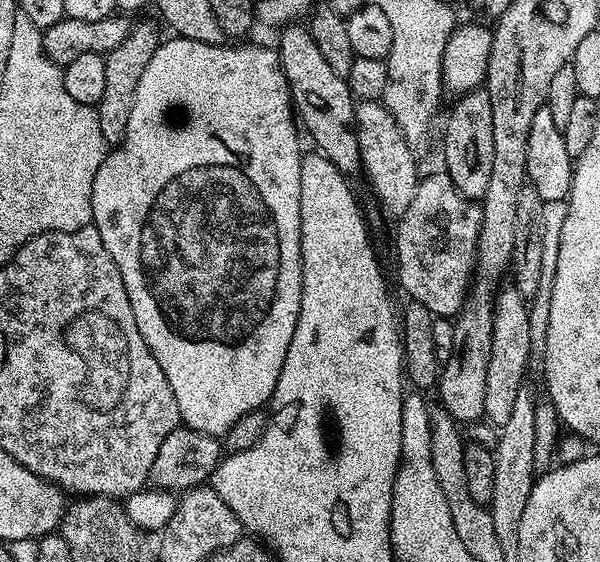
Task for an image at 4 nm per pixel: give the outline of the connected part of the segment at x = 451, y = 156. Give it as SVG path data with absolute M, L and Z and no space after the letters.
M479 89L457 96L453 102L454 108L446 119L446 136L442 139L442 155L446 158L444 171L463 197L480 201L488 189L489 179L492 178L492 101L484 89Z

